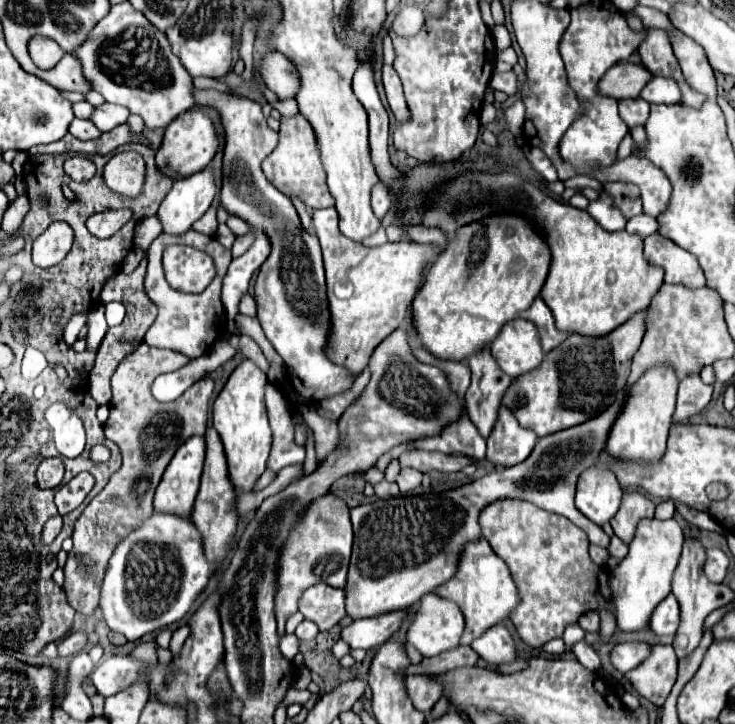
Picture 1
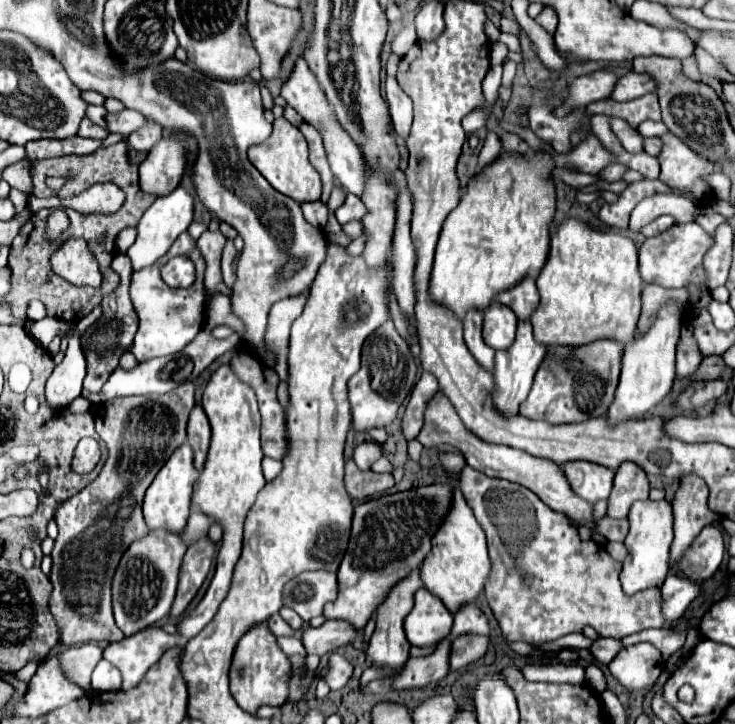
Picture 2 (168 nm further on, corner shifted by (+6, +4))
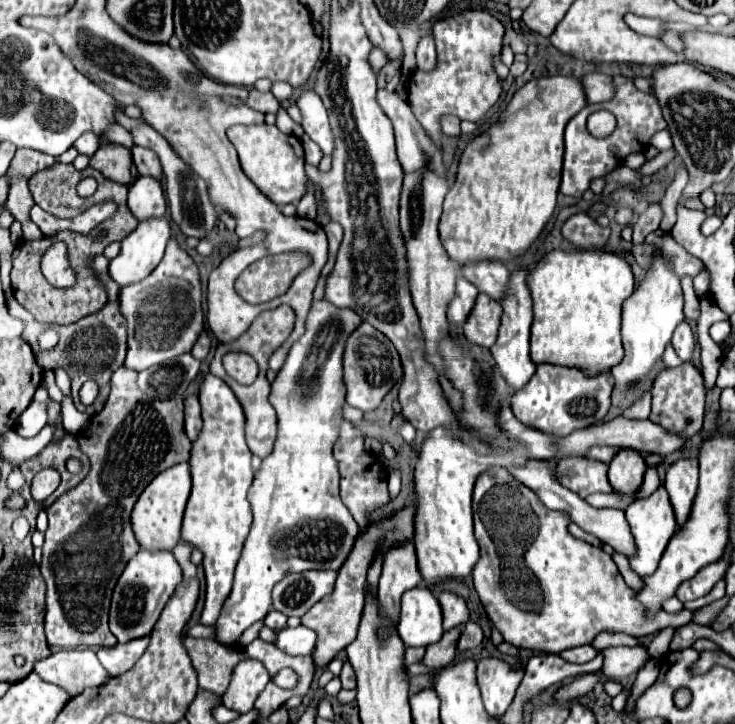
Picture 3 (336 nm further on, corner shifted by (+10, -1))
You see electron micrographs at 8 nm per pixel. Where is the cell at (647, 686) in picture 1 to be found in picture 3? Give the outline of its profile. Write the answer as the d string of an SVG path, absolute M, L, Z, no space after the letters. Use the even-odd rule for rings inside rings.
M643 646L605 648L603 654L605 654L603 674L613 682L621 682L621 680L629 678L631 674L637 674L647 664L647 660L651 658L649 650Z

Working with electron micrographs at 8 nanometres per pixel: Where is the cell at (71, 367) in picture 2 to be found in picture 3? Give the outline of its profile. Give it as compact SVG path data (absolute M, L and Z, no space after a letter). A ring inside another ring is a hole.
M49 400L31 402L31 406L19 418L17 432L21 436L35 436L35 434L39 434L39 430L47 424L47 406L49 406Z

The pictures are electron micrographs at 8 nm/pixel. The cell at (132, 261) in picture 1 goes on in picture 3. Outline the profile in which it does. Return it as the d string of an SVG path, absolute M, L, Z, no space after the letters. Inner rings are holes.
M149 218L121 242L121 252L109 264L111 278L119 284L131 284L149 276L161 262L165 246L171 238L171 222L163 218Z

